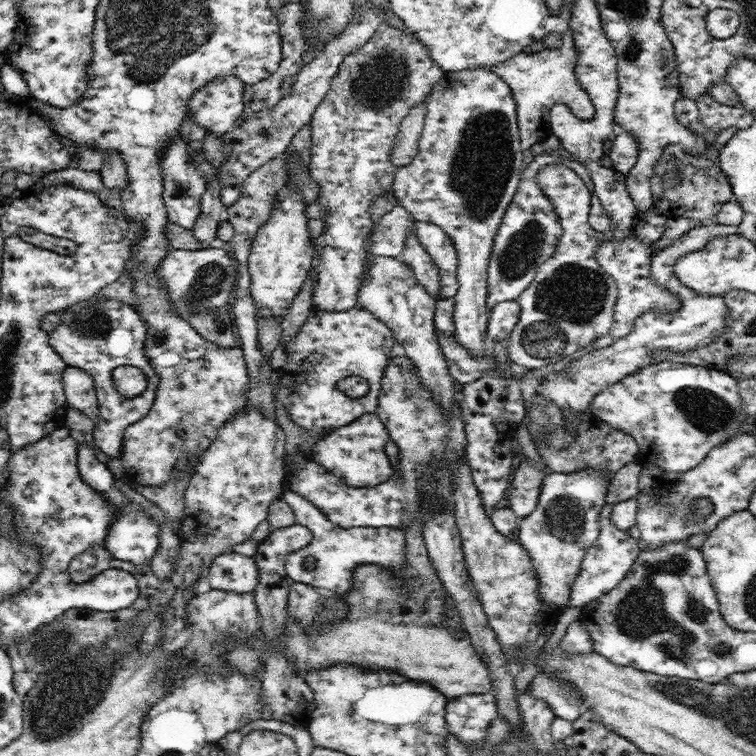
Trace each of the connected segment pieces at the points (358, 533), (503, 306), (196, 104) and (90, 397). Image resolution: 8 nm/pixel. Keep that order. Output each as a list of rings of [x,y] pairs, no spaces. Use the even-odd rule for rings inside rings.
[[[286,488],[282,497],[290,505],[295,515],[295,521],[308,528],[312,540],[301,551],[294,551],[285,562],[288,576],[296,582],[318,588],[328,588],[344,597],[353,585],[353,572],[362,565],[382,565],[403,569],[409,562],[405,557],[406,535],[398,527],[352,527],[342,528],[334,525],[309,500]]]
[[[506,300],[491,308],[487,326],[487,336],[490,336],[490,340],[507,341],[520,313],[521,308],[517,300]]]
[[[231,74],[214,78],[192,94],[184,114],[204,127],[207,133],[222,136],[241,118],[244,85]]]
[[[67,366],[63,376],[63,386],[67,407],[84,412],[96,422],[100,412],[91,375],[84,370]]]

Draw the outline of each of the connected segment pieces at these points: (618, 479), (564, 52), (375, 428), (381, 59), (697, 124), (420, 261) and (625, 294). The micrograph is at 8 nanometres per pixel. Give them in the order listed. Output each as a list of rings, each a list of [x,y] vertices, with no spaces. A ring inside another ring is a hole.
[[[630,462],[630,464],[618,470],[611,478],[608,490],[606,490],[607,508],[630,498],[637,498],[639,493],[639,476],[642,469],[643,467],[638,463]]]
[[[567,30],[559,48],[544,48],[539,53],[525,50],[502,61],[502,64],[498,64],[498,66],[490,67],[492,73],[498,75],[508,84],[512,91],[512,97],[516,101],[516,118],[518,119],[519,137],[523,150],[528,150],[538,142],[543,143],[553,133],[549,121],[550,110],[558,102],[567,104],[567,107],[578,118],[590,120],[594,116],[594,104],[574,75],[574,64],[576,64],[578,51],[574,47],[571,36],[572,33]]]
[[[367,413],[321,438],[311,450],[311,457],[334,476],[354,488],[376,486],[386,482],[393,474],[385,446],[390,441],[386,425],[376,413]]]
[[[385,25],[359,49],[346,56],[332,77],[330,90],[315,108],[309,122],[312,135],[310,173],[320,187],[315,203],[325,210],[322,233],[313,240],[318,273],[313,288],[313,308],[342,312],[358,305],[358,292],[370,253],[366,249],[366,238],[372,234],[375,224],[370,217],[370,204],[382,196],[392,198],[393,178],[398,171],[390,160],[394,138],[408,112],[430,96],[433,86],[442,76],[444,72],[440,65],[432,61],[430,49],[426,49],[418,37]]]
[[[680,96],[675,102],[675,117],[678,122],[688,130],[695,132],[704,139],[706,148],[696,153],[687,153],[678,145],[670,145],[664,148],[660,160],[655,167],[655,174],[650,178],[650,190],[653,196],[653,205],[658,207],[660,213],[665,217],[684,217],[699,222],[702,226],[716,224],[716,214],[718,210],[726,203],[735,201],[731,184],[728,182],[726,175],[722,172],[720,163],[720,152],[716,150],[716,134],[708,130],[700,120],[697,101],[691,98]],[[674,170],[680,171],[679,183],[674,187],[666,187],[662,180],[664,176],[672,173]]]
[[[415,232],[408,234],[406,246],[402,250],[407,266],[413,270],[414,276],[420,286],[423,286],[428,294],[436,301],[440,300],[440,271],[434,259],[421,245]]]
[[[633,229],[626,238],[622,240],[606,240],[598,246],[594,254],[598,264],[608,274],[612,275],[618,287],[618,298],[614,306],[614,320],[608,334],[613,341],[626,336],[634,321],[646,312],[650,311],[675,311],[679,309],[679,298],[669,290],[660,288],[652,279],[650,274],[651,258],[653,254],[653,245],[646,244],[636,240],[633,235]]]

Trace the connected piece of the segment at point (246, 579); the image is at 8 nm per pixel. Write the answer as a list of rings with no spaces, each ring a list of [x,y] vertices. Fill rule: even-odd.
[[[226,552],[214,558],[208,578],[214,590],[252,593],[259,583],[259,570],[253,556]]]

